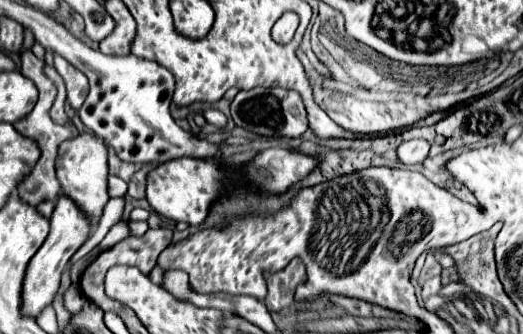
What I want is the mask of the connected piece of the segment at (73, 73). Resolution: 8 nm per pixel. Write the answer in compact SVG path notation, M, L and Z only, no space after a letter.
M53 53L53 57L55 57L55 67L57 67L57 71L61 73L61 77L65 79L65 85L67 85L67 101L77 111L83 105L87 91L89 91L87 77L77 67L67 63L67 59L63 59L61 55Z

